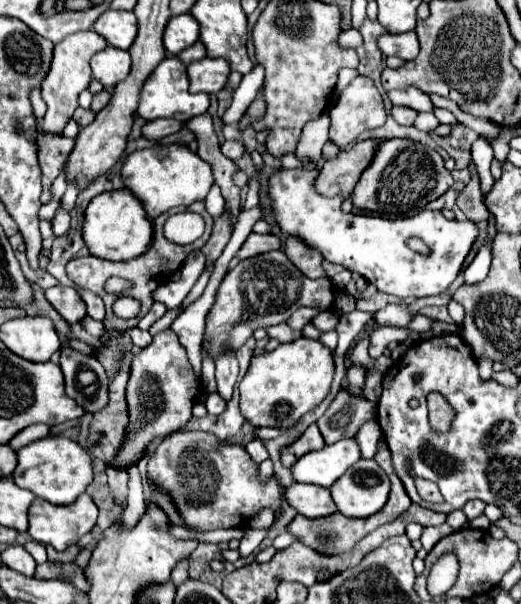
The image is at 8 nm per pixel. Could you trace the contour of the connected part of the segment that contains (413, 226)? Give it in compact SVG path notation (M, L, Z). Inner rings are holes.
M295 168L281 170L269 178L269 196L273 200L273 214L279 228L287 236L299 236L305 244L317 248L325 260L359 272L379 292L399 298L421 298L441 294L457 278L463 260L479 236L475 222L447 220L441 212L423 210L417 216L401 220L383 220L377 216L345 214L341 210L343 198L319 196L313 188L317 170ZM371 218L373 238L371 238ZM417 236L429 246L429 254L417 254L407 248L407 238ZM369 258L369 268L367 268Z

